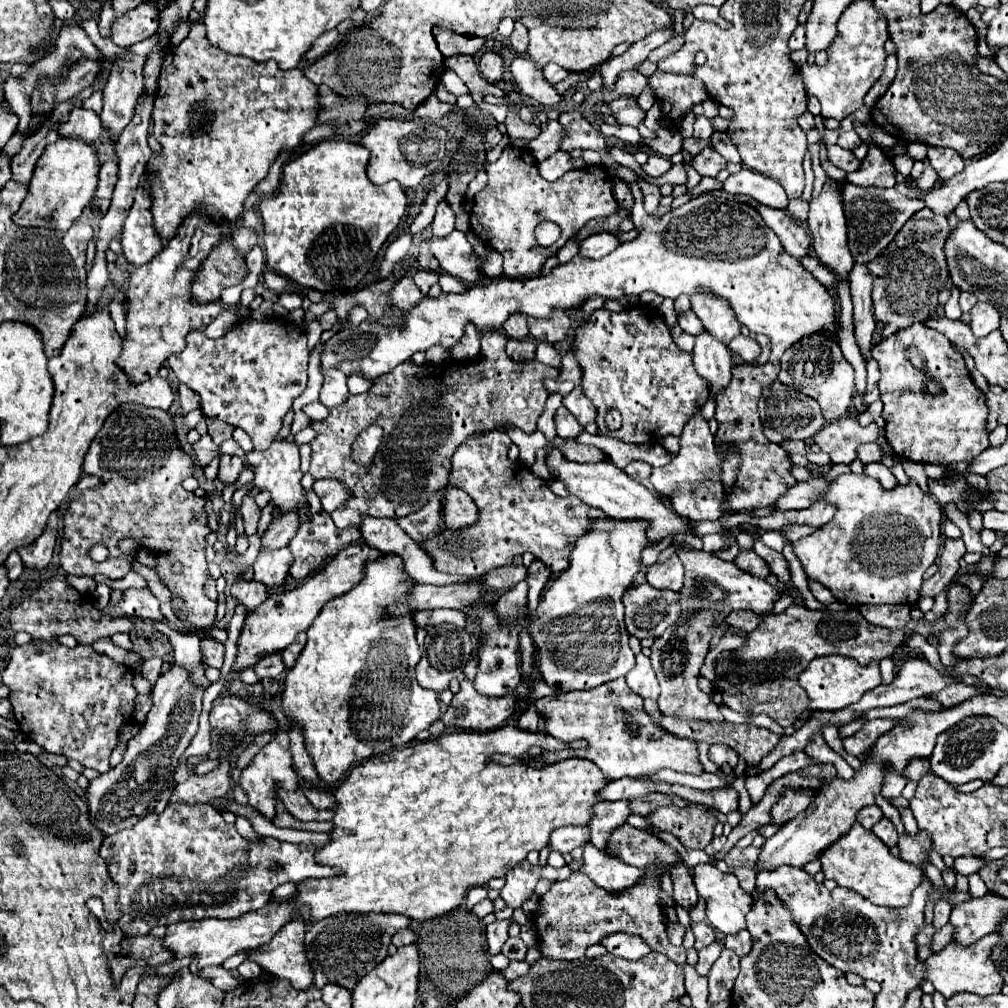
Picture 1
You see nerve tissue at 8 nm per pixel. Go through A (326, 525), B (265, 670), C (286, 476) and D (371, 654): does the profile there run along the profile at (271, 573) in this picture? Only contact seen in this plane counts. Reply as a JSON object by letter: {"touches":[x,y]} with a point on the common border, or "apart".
{"A":{"touches":[293,559]},"B":"apart","C":"apart","D":"apart"}

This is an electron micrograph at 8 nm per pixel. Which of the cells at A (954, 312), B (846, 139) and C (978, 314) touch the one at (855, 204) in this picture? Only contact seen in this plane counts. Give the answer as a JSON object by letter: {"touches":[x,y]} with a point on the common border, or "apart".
{"A":"apart","B":"apart","C":"apart"}

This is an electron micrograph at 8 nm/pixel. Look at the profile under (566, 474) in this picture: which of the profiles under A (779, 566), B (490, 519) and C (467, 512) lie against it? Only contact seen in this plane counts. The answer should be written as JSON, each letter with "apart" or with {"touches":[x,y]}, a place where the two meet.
{"A":"apart","B":{"touches":[590,505]},"C":"apart"}

